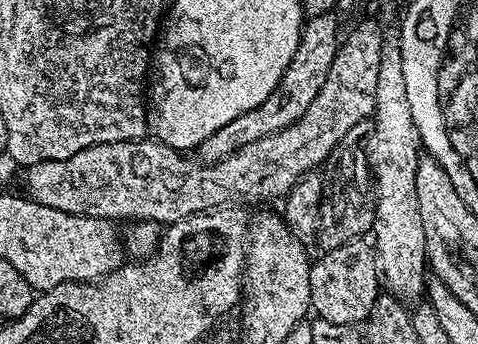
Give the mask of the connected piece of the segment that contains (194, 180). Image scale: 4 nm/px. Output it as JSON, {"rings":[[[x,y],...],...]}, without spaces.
{"rings":[[[366,19],[350,36],[341,40],[338,52],[334,55],[332,61],[332,69],[328,69],[328,77],[324,77],[324,85],[320,85],[320,93],[316,93],[316,101],[312,101],[312,105],[308,105],[308,109],[304,109],[304,117],[300,117],[297,123],[290,127],[285,127],[283,131],[278,131],[274,135],[268,137],[260,137],[260,141],[252,141],[248,145],[244,145],[233,155],[228,155],[218,163],[203,164],[197,160],[190,160],[183,152],[174,150],[171,146],[164,145],[162,142],[152,139],[130,139],[128,142],[106,142],[97,143],[88,149],[84,149],[80,153],[76,153],[67,159],[57,159],[56,161],[44,161],[37,163],[31,167],[25,168],[26,187],[29,198],[40,205],[48,205],[52,209],[60,209],[64,213],[72,213],[73,215],[87,215],[93,219],[109,219],[111,221],[119,221],[118,219],[130,219],[129,221],[149,221],[159,225],[169,225],[178,220],[182,220],[186,216],[192,216],[196,212],[214,210],[216,207],[227,206],[228,204],[237,202],[239,195],[259,195],[262,199],[274,199],[289,195],[290,190],[294,188],[294,184],[302,178],[303,175],[318,169],[322,162],[329,160],[333,156],[334,150],[338,148],[342,138],[350,132],[352,125],[357,123],[366,123],[374,114],[374,106],[376,105],[376,81],[380,78],[380,53],[382,52],[383,32],[378,32],[378,27],[372,20]]]}

